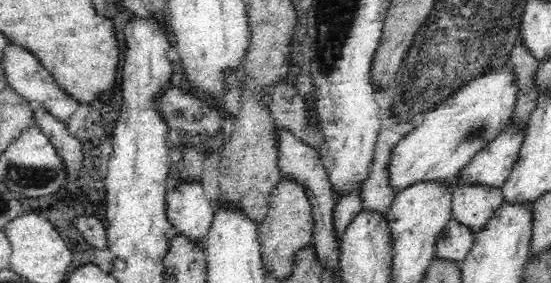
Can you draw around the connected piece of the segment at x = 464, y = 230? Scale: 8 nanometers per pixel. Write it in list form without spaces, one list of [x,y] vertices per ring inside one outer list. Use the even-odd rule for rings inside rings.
[[[451,218],[440,231],[435,254],[438,254],[440,258],[450,258],[461,262],[473,247],[475,234],[471,226]]]

